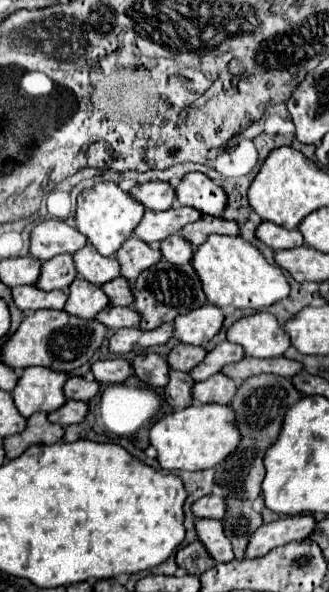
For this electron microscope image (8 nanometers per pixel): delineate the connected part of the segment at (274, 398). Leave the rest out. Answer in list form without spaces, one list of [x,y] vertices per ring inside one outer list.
[[[259,374],[259,376],[247,378],[243,384],[239,384],[239,390],[237,390],[235,398],[231,400],[231,406],[235,408],[235,414],[239,416],[239,430],[243,430],[243,444],[237,448],[237,452],[233,452],[227,460],[221,462],[223,472],[217,472],[215,480],[219,486],[229,490],[229,496],[227,496],[229,508],[223,518],[223,526],[225,526],[227,538],[233,544],[233,552],[235,552],[237,560],[245,558],[245,548],[251,540],[251,534],[255,532],[255,528],[259,528],[263,524],[263,516],[253,510],[253,502],[261,494],[259,486],[265,476],[263,456],[265,456],[267,448],[271,444],[275,444],[275,440],[279,438],[283,418],[285,418],[289,406],[299,402],[301,398],[303,398],[303,394],[293,386],[293,382],[289,378]]]

